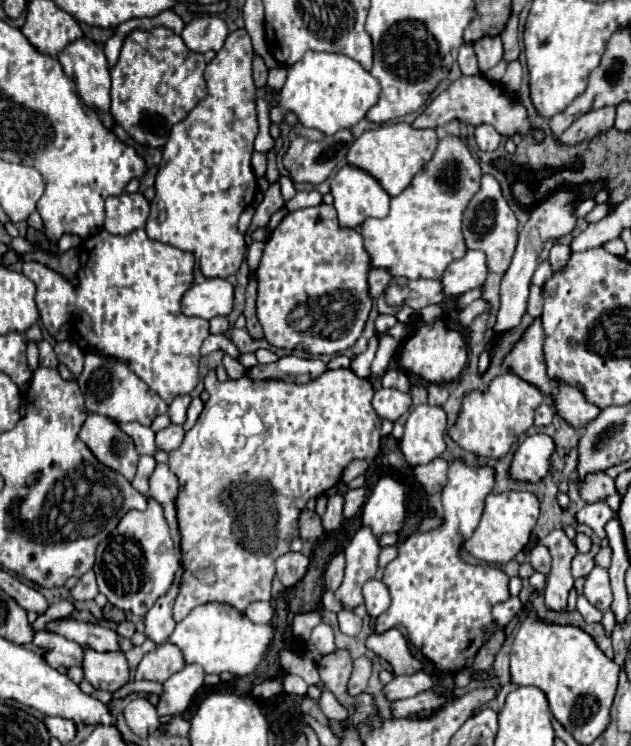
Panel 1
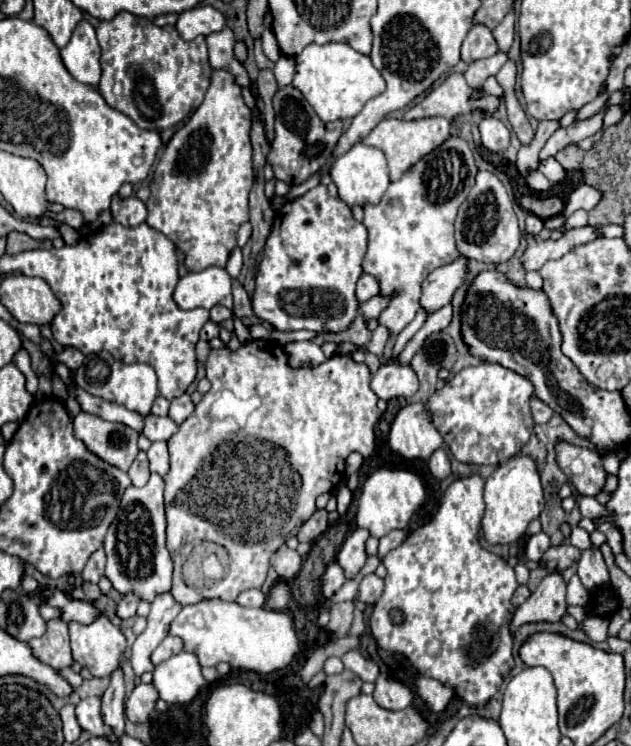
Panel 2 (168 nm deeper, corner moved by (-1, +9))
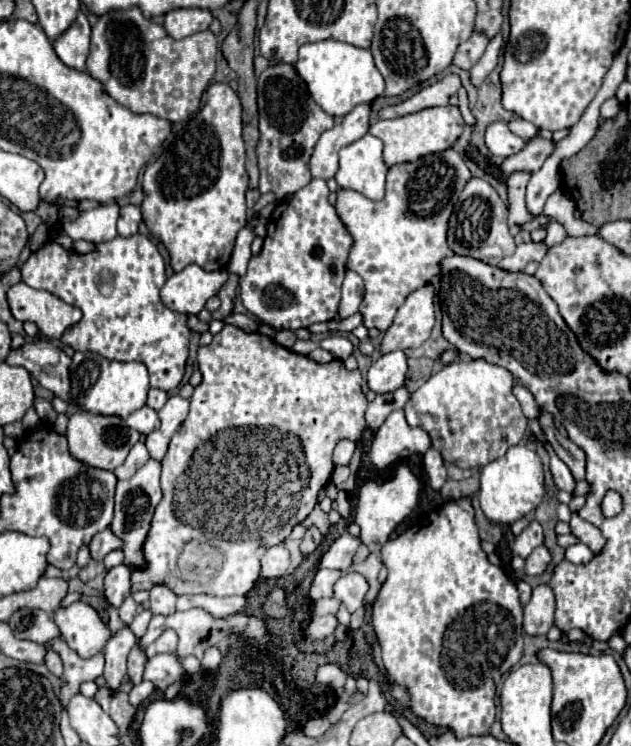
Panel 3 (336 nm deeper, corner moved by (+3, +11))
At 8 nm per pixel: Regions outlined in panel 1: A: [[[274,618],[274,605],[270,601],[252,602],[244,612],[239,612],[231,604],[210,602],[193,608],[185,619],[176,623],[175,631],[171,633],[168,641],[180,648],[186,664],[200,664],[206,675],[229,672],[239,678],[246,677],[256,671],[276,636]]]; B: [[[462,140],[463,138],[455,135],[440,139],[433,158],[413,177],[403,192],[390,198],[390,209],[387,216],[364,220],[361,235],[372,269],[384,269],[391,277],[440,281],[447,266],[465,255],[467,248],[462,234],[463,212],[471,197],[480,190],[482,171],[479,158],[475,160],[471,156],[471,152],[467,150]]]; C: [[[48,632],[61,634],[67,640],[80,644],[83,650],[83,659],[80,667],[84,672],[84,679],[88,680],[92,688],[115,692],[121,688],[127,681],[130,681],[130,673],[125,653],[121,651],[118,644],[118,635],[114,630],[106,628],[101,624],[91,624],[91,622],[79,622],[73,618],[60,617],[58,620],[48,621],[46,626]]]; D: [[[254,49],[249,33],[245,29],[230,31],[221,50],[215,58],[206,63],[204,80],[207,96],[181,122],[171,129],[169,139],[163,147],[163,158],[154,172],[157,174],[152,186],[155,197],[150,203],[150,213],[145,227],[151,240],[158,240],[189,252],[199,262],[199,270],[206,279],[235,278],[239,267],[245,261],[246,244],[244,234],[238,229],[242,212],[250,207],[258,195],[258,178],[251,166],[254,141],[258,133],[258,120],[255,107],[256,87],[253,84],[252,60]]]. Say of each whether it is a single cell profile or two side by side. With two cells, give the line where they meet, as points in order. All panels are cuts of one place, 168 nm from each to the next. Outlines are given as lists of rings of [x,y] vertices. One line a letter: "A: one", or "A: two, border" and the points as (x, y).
A: two, border (243, 613), (256, 622), (272, 622)
B: one
C: two, border (82, 646), (89, 645), (98, 651), (120, 649)
D: one

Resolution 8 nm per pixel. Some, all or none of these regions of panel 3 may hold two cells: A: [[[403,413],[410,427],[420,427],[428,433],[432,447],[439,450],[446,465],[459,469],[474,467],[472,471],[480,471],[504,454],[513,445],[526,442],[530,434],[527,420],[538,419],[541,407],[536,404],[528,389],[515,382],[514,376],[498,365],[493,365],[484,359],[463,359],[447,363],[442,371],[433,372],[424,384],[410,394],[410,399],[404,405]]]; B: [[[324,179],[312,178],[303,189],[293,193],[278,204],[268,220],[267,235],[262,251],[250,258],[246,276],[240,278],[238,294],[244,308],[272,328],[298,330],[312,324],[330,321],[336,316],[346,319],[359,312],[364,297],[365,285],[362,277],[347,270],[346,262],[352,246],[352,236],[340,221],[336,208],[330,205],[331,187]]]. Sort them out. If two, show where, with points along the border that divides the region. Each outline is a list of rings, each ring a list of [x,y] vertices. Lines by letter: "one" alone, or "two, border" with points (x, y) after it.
A: two, border (516, 383), (511, 392), (519, 402), (520, 410), (526, 420)
B: two, border (347, 270), (340, 285), (337, 315)

